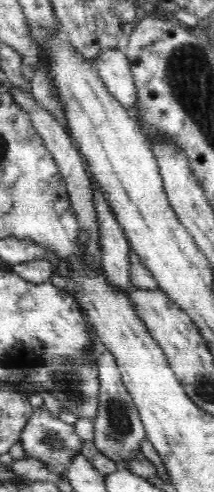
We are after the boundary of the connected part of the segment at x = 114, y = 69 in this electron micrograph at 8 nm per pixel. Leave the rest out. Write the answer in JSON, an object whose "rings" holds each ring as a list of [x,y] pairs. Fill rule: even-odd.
{"rings":[[[103,49],[95,57],[93,65],[109,93],[128,110],[135,108],[138,100],[137,89],[125,52],[118,49]]]}

